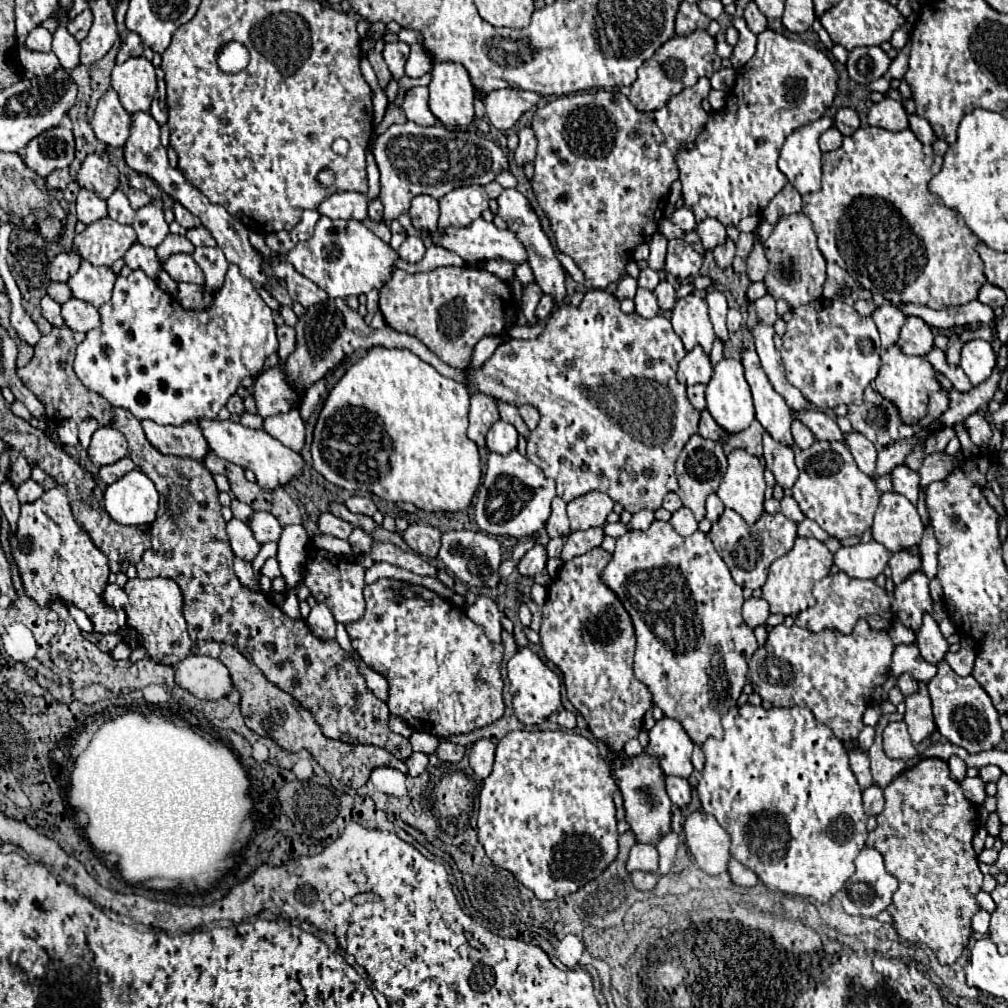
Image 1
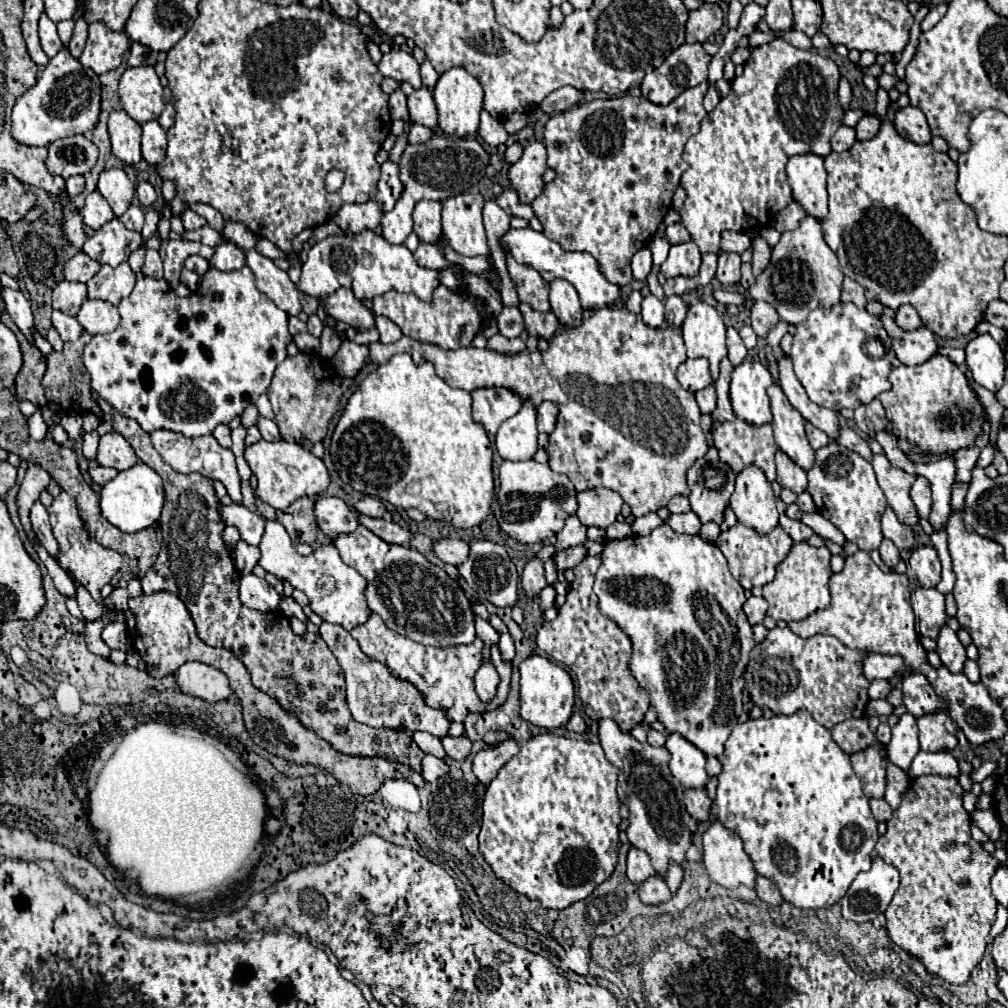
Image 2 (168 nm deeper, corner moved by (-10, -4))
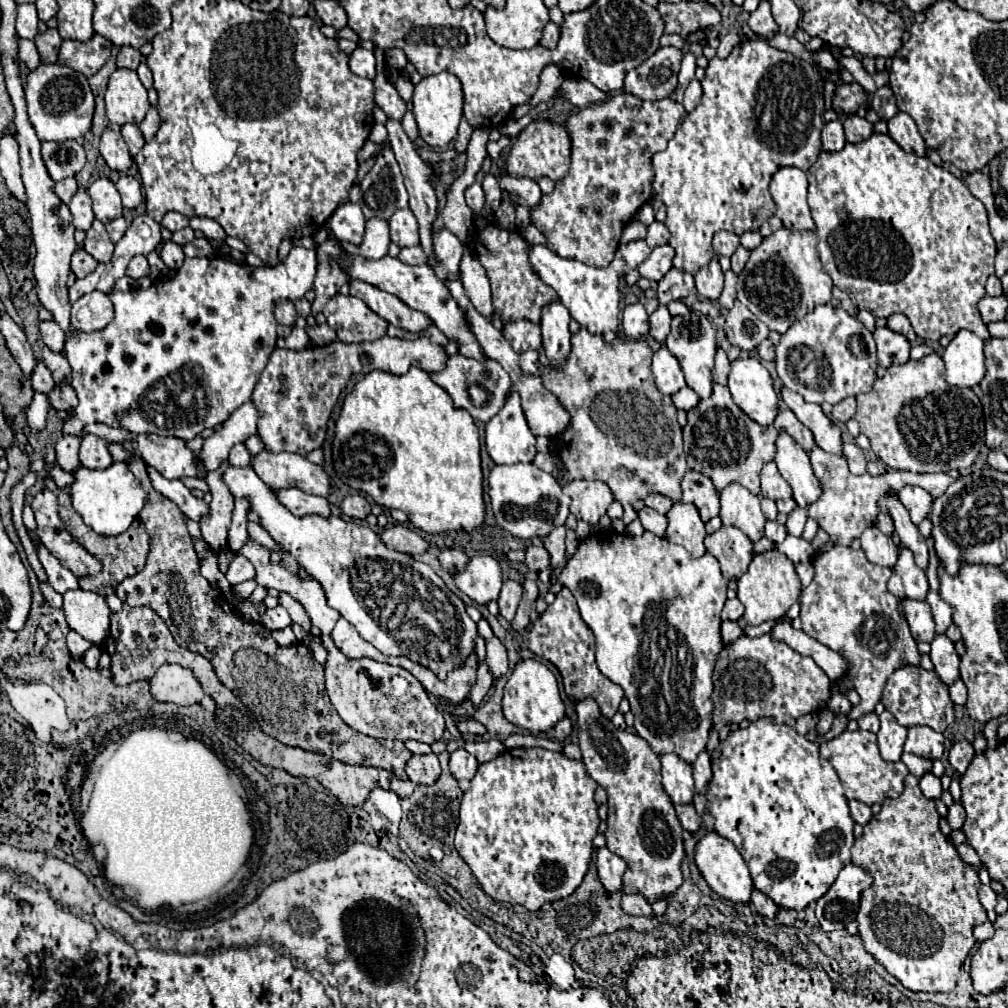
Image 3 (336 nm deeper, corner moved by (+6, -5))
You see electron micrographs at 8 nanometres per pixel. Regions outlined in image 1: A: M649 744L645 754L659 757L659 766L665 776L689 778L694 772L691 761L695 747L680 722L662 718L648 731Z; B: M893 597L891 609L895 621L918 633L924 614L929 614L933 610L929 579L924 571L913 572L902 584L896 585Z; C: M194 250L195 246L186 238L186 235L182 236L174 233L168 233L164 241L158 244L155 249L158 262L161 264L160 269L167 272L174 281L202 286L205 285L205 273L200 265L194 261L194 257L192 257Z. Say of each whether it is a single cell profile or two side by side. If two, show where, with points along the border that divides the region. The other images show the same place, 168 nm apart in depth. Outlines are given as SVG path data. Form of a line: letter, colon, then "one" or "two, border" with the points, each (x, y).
A: one
B: one
C: two, border (191, 255), (184, 252), (172, 253), (162, 264)

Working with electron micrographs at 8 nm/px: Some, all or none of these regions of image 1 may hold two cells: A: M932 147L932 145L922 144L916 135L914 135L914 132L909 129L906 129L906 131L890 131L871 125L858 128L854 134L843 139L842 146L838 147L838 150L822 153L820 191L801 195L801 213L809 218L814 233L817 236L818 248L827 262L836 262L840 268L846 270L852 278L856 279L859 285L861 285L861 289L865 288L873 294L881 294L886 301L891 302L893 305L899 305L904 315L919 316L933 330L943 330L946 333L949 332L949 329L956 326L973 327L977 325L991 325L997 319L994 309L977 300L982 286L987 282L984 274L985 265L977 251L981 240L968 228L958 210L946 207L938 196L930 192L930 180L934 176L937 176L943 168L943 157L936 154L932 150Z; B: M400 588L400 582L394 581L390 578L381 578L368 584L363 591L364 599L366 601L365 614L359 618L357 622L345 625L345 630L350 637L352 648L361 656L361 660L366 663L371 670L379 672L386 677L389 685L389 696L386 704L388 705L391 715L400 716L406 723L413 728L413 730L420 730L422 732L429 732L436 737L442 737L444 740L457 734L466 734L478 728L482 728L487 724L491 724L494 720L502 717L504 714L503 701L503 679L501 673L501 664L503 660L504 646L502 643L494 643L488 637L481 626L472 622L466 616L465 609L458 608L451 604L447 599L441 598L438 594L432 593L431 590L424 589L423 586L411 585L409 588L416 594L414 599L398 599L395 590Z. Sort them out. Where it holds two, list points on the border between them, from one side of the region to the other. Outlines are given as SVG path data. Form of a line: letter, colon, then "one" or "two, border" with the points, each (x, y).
A: two, border (976, 299), (962, 305), (948, 305), (940, 309), (911, 302), (899, 305)
B: one

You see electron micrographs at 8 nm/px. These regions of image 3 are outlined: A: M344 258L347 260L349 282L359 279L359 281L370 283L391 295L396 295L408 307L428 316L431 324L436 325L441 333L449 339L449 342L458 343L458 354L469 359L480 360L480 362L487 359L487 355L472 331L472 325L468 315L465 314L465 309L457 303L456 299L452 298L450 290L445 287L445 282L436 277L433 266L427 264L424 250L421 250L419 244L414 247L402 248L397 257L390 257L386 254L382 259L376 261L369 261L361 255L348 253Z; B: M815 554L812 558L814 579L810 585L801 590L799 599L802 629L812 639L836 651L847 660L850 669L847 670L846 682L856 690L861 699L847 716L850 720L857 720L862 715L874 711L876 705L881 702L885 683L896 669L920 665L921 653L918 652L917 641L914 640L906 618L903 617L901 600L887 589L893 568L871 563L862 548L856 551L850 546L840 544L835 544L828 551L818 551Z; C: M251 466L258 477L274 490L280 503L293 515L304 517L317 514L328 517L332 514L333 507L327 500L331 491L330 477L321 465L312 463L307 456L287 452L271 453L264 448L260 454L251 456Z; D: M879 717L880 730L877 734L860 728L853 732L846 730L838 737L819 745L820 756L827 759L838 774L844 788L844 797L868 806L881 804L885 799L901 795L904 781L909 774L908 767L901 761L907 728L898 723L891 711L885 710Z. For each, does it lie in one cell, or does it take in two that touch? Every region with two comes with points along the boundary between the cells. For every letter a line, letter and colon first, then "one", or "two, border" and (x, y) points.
A: two, border (396, 257), (407, 264), (426, 264)
B: one
C: two, border (275, 492), (280, 487), (296, 486), (308, 493), (326, 498)
D: two, border (877, 734), (876, 745), (879, 755), (886, 761), (900, 761)

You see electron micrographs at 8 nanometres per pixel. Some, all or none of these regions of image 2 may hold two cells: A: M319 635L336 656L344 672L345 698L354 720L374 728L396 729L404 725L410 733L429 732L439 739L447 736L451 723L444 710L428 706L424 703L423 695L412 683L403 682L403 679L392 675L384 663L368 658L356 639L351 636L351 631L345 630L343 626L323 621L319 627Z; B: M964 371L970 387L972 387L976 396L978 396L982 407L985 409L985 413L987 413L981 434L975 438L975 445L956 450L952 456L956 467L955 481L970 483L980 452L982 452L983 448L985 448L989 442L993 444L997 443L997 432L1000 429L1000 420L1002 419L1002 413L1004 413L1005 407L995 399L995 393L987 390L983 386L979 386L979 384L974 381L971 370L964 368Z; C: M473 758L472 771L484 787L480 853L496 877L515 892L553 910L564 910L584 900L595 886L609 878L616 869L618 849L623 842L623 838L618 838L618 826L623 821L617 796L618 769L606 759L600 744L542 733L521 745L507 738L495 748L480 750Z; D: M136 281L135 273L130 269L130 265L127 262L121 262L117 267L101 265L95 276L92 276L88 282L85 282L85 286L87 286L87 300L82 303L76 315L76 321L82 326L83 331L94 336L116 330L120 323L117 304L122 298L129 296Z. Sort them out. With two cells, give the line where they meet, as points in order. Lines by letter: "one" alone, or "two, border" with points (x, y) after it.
A: one
B: two, border (987, 417), (990, 419), (990, 432), (988, 434), (990, 441)
C: two, border (519, 745), (519, 750), (483, 786)
D: two, border (87, 299), (101, 299), (116, 306)

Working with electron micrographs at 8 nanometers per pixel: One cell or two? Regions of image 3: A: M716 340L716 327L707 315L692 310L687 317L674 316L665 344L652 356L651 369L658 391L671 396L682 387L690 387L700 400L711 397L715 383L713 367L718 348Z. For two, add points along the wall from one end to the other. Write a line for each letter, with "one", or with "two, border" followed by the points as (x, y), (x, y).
A: two, border (665, 344), (669, 352), (677, 360), (687, 386)

